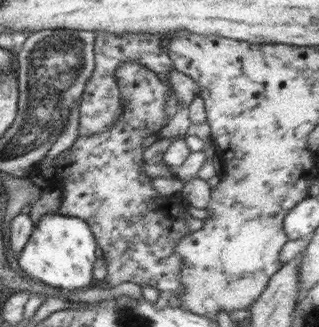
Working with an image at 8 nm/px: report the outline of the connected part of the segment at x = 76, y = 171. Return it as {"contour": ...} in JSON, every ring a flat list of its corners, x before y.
{"contour":[[132,60,124,62,122,66,116,70,115,76,118,80,119,94,121,94,122,98,122,116,114,122,113,126,110,126,110,128,99,134,78,137,72,147,64,150,53,162,55,172,51,180,53,183,57,182,57,188,61,188,62,196,67,198,67,204,62,204,60,213,62,215,71,215,72,217,83,219,90,226,98,246,103,251,102,258,107,261,107,276,105,280,108,282,109,288,117,286,118,284,121,284,121,282,135,282,135,284,139,284,140,286,149,284,149,286,153,286,153,288,156,288,161,293,181,296,181,294,185,292,185,288,182,286,182,276,180,276,182,262,178,257,178,254,175,254,174,248,176,242,179,242,180,238,186,237,191,232,185,226,186,220,192,217,191,213,188,211,189,202,183,198,181,192,172,196,166,196,155,191,155,189,151,187,151,183,149,183,149,180,152,178,147,177,145,173,141,173,140,169,145,162,142,159,142,152,146,149,141,146,141,143,146,138,149,138,149,136,154,135,156,139,160,138,160,130,167,125,167,122,169,121,169,118,166,118,166,114,164,113,164,106,166,105,166,100,169,98,169,94,172,93,172,88,167,86,165,82,161,82,159,77,152,70,149,70,146,66,141,65,138,62,133,62]]}

